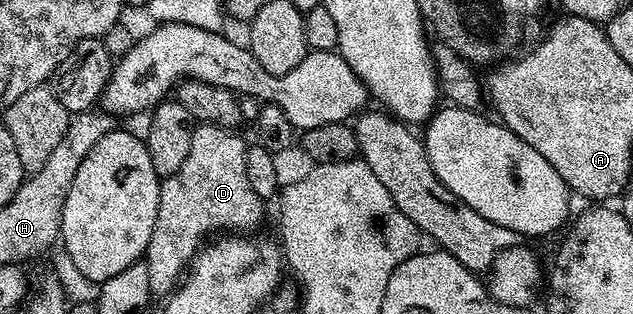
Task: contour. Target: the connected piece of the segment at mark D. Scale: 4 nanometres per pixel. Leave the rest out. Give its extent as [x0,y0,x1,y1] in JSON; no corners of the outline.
[145,123,264,297]

